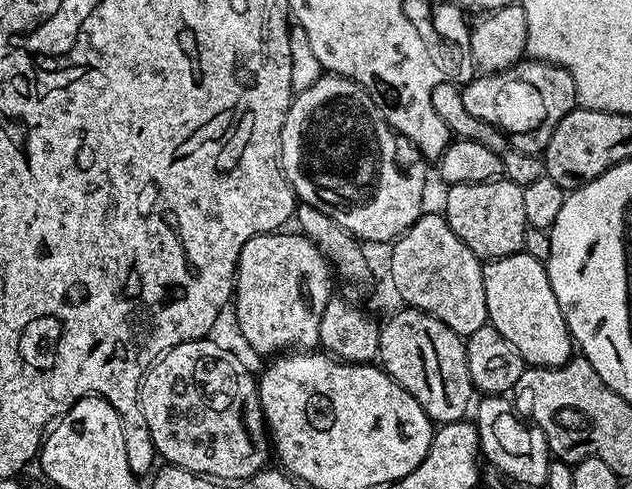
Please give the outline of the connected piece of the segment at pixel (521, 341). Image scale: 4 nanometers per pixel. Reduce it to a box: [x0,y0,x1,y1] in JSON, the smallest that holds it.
[481,251,575,369]

